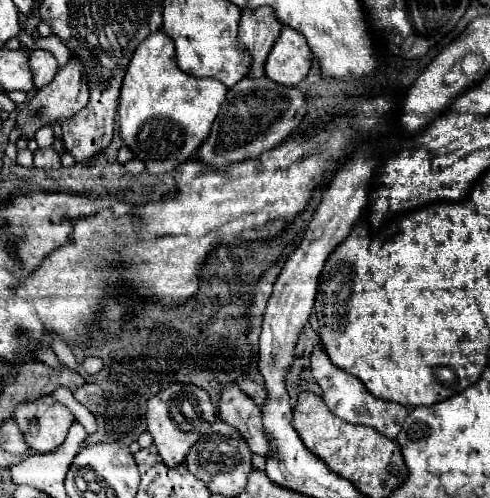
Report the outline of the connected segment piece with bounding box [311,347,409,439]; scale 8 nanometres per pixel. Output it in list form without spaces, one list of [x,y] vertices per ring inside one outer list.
[[[319,347],[315,349],[313,357],[311,357],[311,371],[313,371],[313,377],[315,381],[319,383],[319,387],[323,389],[323,401],[327,403],[327,407],[331,409],[333,415],[337,415],[339,419],[347,421],[347,423],[353,423],[353,425],[367,425],[367,427],[373,427],[375,431],[387,435],[389,439],[395,439],[397,433],[401,431],[401,425],[407,417],[407,407],[403,405],[397,405],[397,403],[387,403],[383,399],[377,399],[373,397],[365,385],[355,379],[353,375],[349,375],[347,371],[339,371],[329,359],[327,359],[327,353]]]

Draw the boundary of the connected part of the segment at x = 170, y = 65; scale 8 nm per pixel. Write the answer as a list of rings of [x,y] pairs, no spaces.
[[[155,31],[139,43],[125,71],[117,109],[121,139],[145,161],[149,173],[171,173],[207,139],[225,95],[227,87],[221,81],[183,73],[175,61],[173,41],[163,31]]]

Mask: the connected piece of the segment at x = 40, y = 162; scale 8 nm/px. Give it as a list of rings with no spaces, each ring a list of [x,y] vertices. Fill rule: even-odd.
[[[53,147],[37,149],[33,153],[33,161],[35,161],[35,167],[39,169],[59,169],[61,167],[61,157],[59,153],[53,151]]]

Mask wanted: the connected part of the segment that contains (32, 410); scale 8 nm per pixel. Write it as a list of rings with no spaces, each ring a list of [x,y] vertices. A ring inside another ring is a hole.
[[[47,395],[31,403],[21,403],[15,411],[15,421],[19,423],[27,445],[35,453],[47,453],[65,441],[75,415],[57,399]]]

